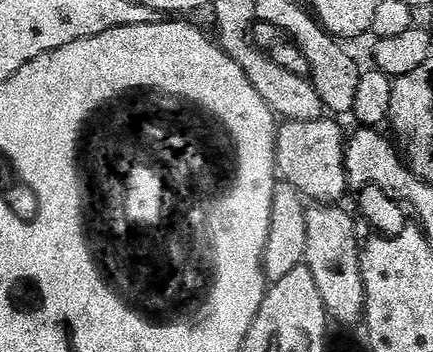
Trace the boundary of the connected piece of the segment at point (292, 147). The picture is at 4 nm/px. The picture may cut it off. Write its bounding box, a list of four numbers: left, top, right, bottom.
[277,118,350,206]

